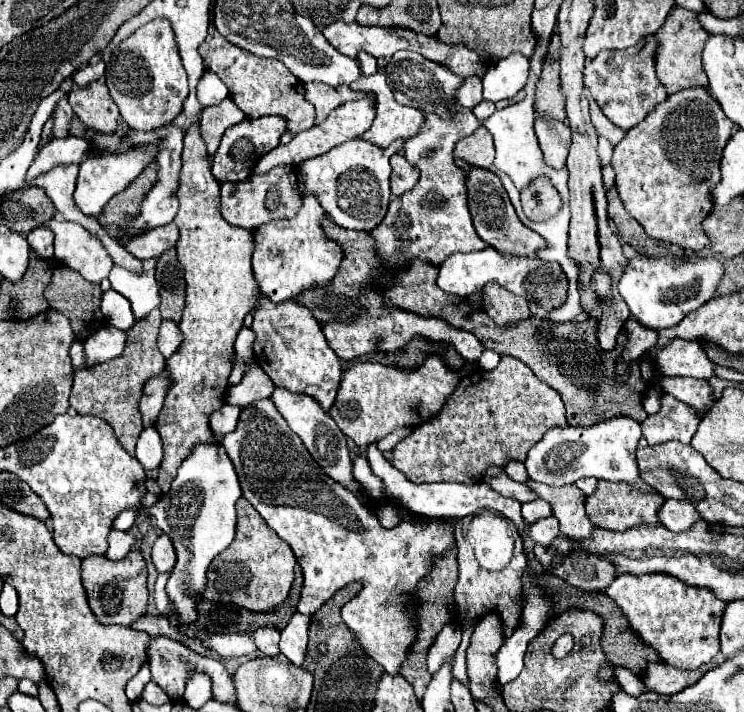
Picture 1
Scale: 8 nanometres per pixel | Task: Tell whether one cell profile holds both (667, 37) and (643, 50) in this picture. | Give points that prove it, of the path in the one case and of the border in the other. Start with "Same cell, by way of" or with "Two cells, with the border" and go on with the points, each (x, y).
Two cells, with the border (655, 34), (657, 39), (657, 47), (654, 53), (654, 67), (656, 77), (657, 80), (663, 85), (665, 92), (669, 96)

